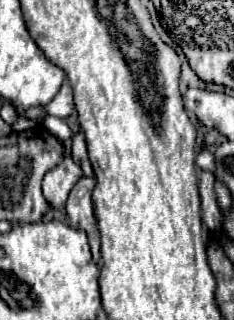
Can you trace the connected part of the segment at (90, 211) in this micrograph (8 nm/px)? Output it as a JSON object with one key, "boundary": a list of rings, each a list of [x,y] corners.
{"boundary":[[[82,177],[70,191],[66,201],[66,213],[68,221],[76,221],[78,229],[84,229],[90,239],[92,247],[92,259],[94,263],[100,263],[100,231],[96,225],[94,205],[92,205],[92,189],[96,181],[92,177]]]}

